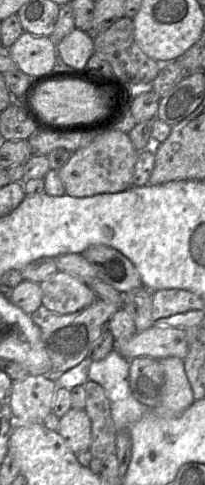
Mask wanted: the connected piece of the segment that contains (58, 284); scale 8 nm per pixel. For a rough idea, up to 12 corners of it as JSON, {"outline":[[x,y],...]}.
{"outline":[[57,272],[39,286],[41,306],[58,315],[97,300],[88,285]]}

